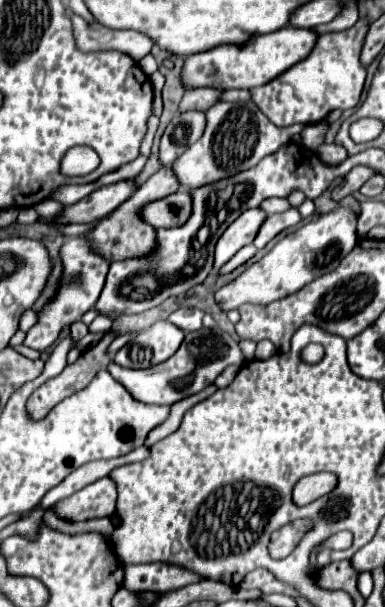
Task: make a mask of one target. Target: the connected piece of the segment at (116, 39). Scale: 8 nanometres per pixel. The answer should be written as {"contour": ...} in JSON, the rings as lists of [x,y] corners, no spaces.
{"contour":[[[74,16],[74,36],[80,50],[120,50],[132,60],[142,60],[154,46],[150,36],[136,30],[112,30],[100,24],[88,24],[86,20]]]}

